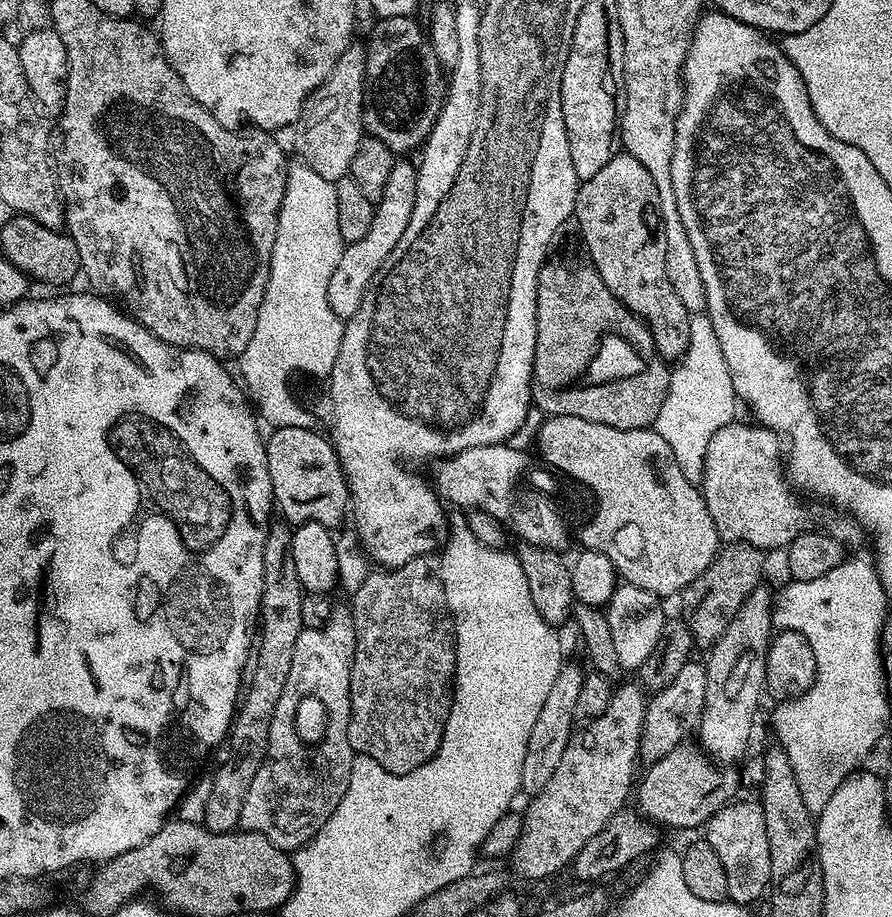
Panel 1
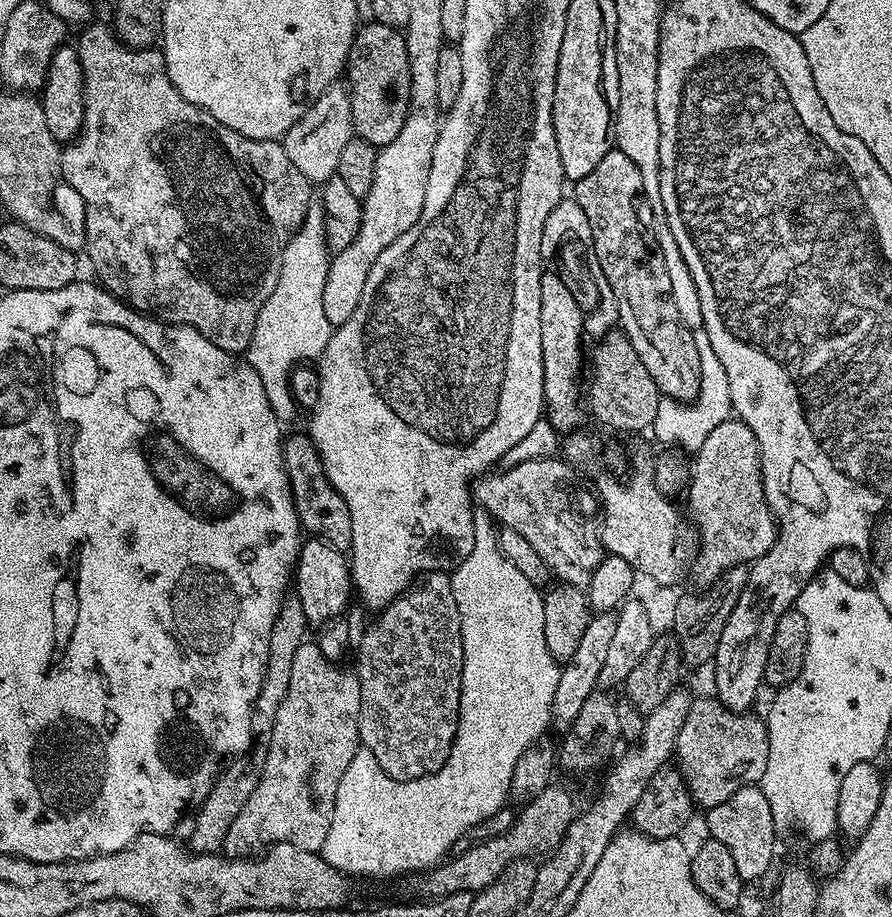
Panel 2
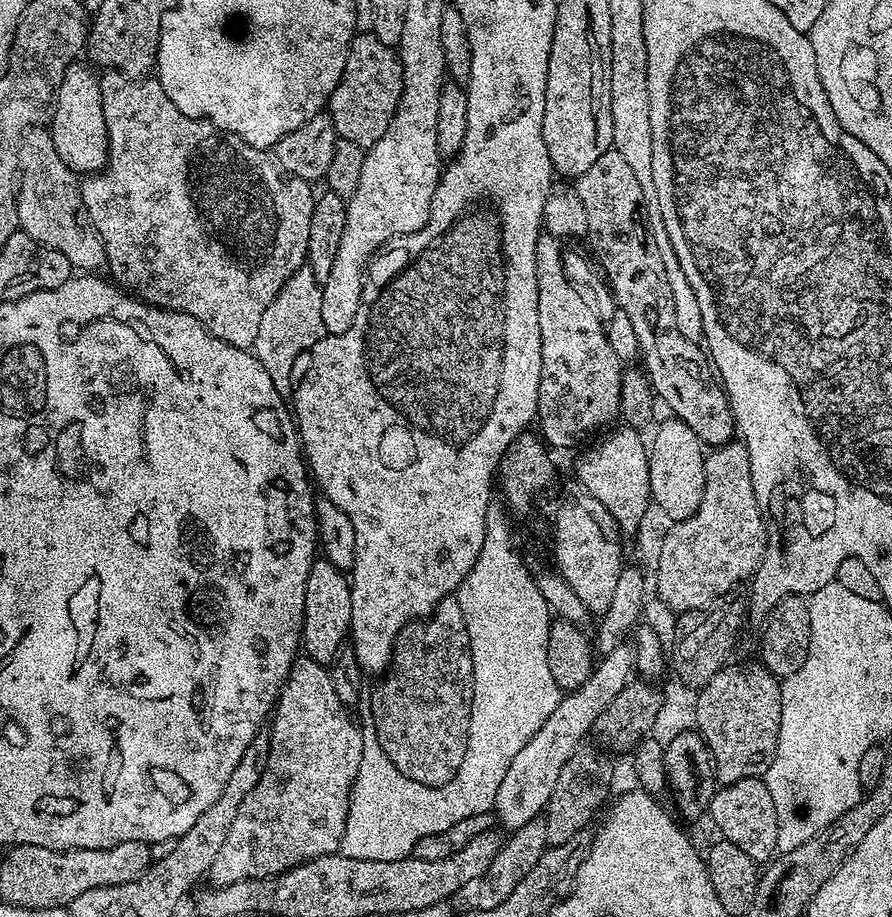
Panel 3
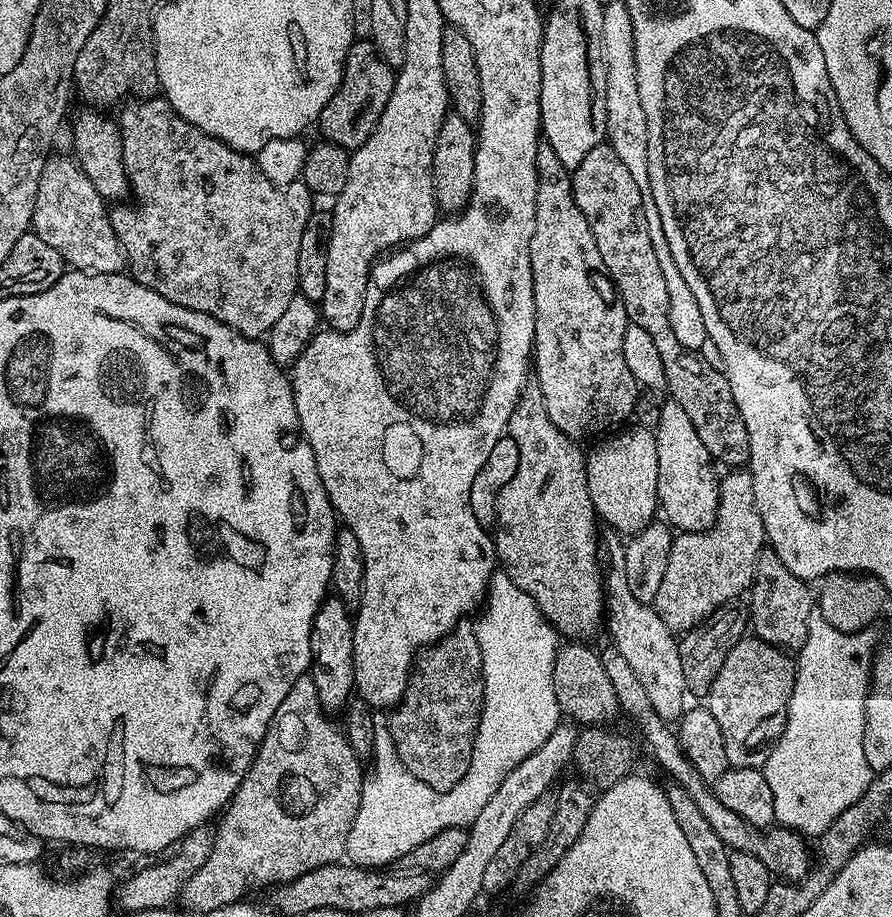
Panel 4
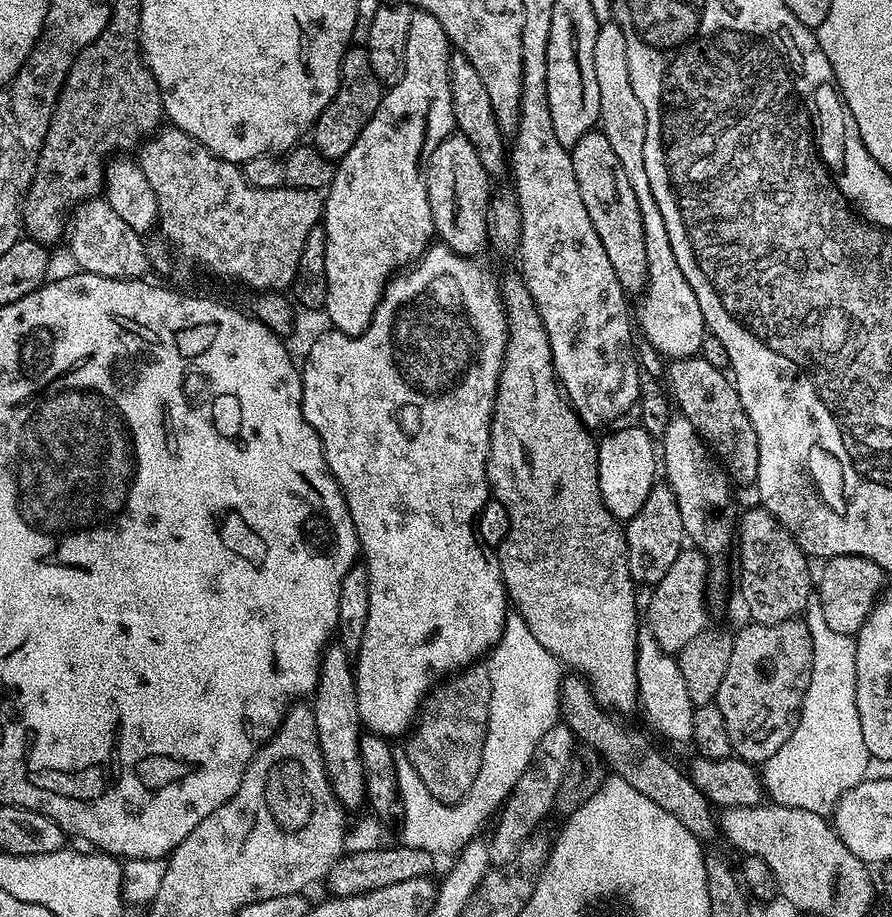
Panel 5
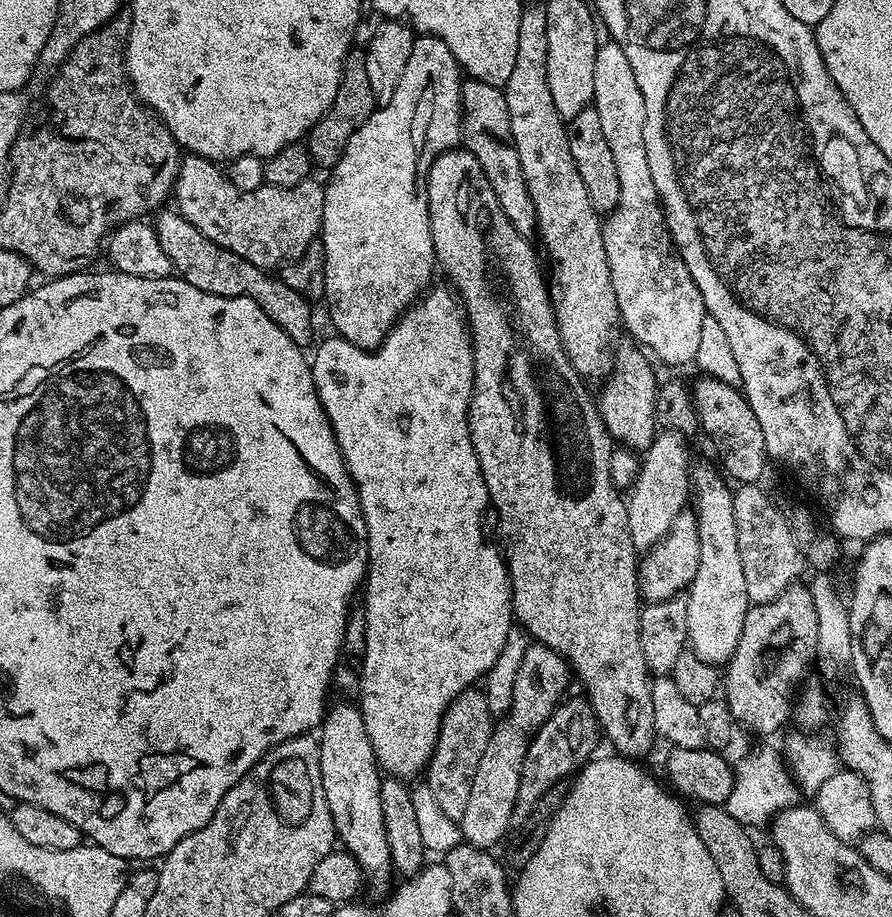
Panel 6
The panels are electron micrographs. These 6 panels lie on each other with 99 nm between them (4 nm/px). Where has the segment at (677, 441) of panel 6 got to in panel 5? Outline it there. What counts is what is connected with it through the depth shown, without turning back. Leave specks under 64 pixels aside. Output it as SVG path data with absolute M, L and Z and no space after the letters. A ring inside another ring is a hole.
M656 482L653 485L649 496L642 504L640 512L634 514L627 521L624 537L628 543L630 574L637 585L648 584L647 586L655 586L659 580L666 578L666 570L670 570L670 566L674 566L674 558L678 558L678 554L682 551L682 545L686 540L684 527L682 526L682 514L678 514L678 502L667 483Z

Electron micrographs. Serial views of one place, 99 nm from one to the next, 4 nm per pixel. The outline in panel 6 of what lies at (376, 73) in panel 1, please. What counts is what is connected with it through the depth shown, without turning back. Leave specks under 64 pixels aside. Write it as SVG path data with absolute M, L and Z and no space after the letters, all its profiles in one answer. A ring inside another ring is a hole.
M353 46L349 48L344 65L342 66L342 78L338 86L338 94L334 94L334 102L326 114L322 114L319 122L313 126L306 137L308 152L312 156L313 165L330 170L342 158L346 150L346 142L354 138L354 130L370 118L370 114L376 111L378 105L374 98L374 89L370 86L370 78L366 74L366 54L364 48Z

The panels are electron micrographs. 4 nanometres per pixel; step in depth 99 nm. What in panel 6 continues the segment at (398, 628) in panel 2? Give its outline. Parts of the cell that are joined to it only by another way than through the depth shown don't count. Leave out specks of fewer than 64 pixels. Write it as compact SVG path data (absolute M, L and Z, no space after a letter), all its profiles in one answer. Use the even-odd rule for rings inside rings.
M476 686L468 688L450 702L440 719L438 742L426 769L426 783L430 794L434 794L434 802L438 802L438 810L442 810L446 818L457 822L462 814L466 814L470 786L474 786L474 773L478 770L478 762L494 727L494 714L488 705L487 695L478 689Z

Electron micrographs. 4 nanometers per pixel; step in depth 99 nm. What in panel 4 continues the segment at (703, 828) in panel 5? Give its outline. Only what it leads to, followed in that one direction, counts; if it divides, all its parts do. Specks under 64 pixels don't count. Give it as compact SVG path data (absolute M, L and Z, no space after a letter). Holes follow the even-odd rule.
M564 642L557 647L554 658L554 698L558 698L561 713L577 725L600 726L612 722L622 711L610 678L603 669L599 651L595 647L587 648L584 644L587 643Z

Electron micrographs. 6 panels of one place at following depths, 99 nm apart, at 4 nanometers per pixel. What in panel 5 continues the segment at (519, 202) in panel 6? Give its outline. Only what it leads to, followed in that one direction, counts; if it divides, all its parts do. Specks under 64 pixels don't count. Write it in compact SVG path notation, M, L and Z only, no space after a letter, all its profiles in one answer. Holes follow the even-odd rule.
M458 51L452 52L448 63L448 77L450 78L450 98L456 119L456 128L474 146L478 158L482 158L482 166L488 171L489 177L496 178L509 171L510 160L506 155L506 136L500 130L500 120L494 116L494 106L490 106L490 94L486 90L486 82L470 66L470 58Z

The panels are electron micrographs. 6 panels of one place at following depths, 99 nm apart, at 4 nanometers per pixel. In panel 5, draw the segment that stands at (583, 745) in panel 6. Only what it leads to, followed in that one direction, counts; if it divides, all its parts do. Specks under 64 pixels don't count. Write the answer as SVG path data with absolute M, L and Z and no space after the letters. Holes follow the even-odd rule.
M558 722L550 730L546 730L542 742L538 742L538 750L534 754L532 764L524 771L522 778L518 778L514 790L508 795L498 813L496 829L488 840L488 853L493 865L510 862L510 858L518 854L522 842L529 840L539 829L536 827L547 818L548 812L550 816L556 803L562 774L566 774L566 766L577 747L578 741L567 724Z

